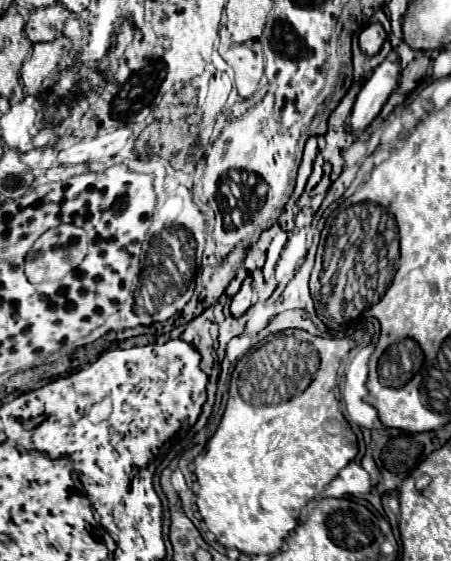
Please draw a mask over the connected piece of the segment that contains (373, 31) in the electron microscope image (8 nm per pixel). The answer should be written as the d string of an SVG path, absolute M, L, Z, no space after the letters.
M370 24L360 32L360 40L358 42L360 42L360 50L364 54L374 56L382 48L384 40L386 40L386 32L384 32L382 24Z

